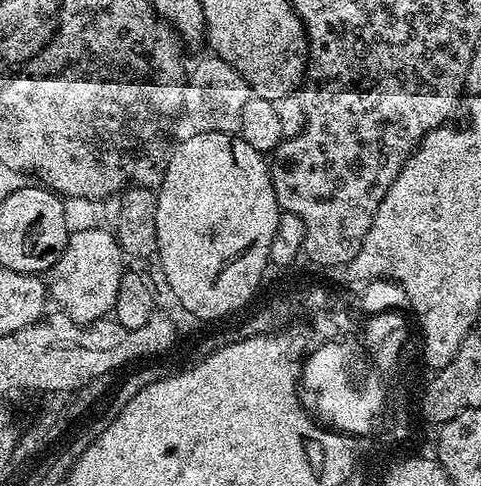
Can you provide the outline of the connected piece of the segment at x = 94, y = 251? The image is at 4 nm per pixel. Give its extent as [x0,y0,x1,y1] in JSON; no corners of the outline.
[47,228,127,326]

